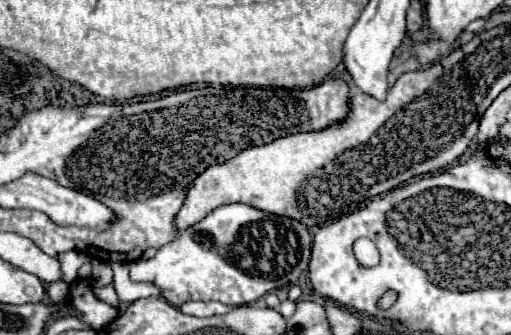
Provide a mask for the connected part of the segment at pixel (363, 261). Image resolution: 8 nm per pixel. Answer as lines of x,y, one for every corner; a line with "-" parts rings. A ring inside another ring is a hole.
358,239
354,243
354,257
358,259
360,267
376,267
378,265
378,249
370,239

